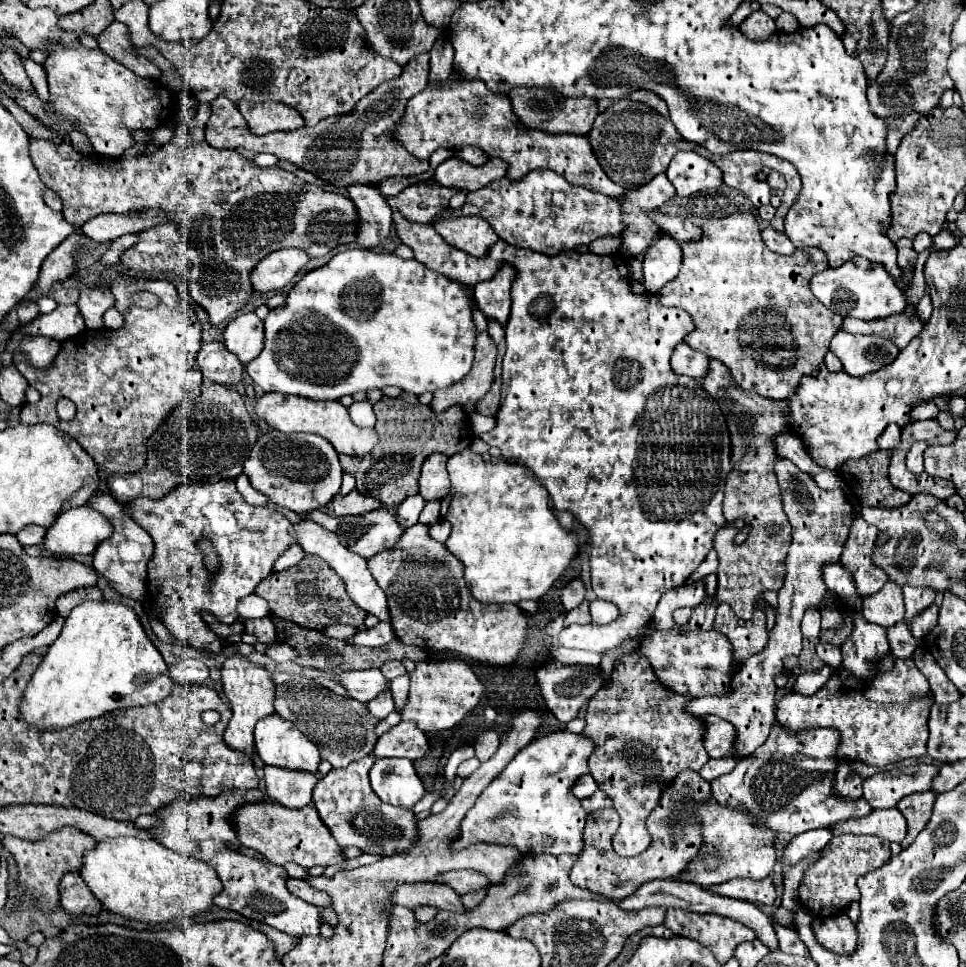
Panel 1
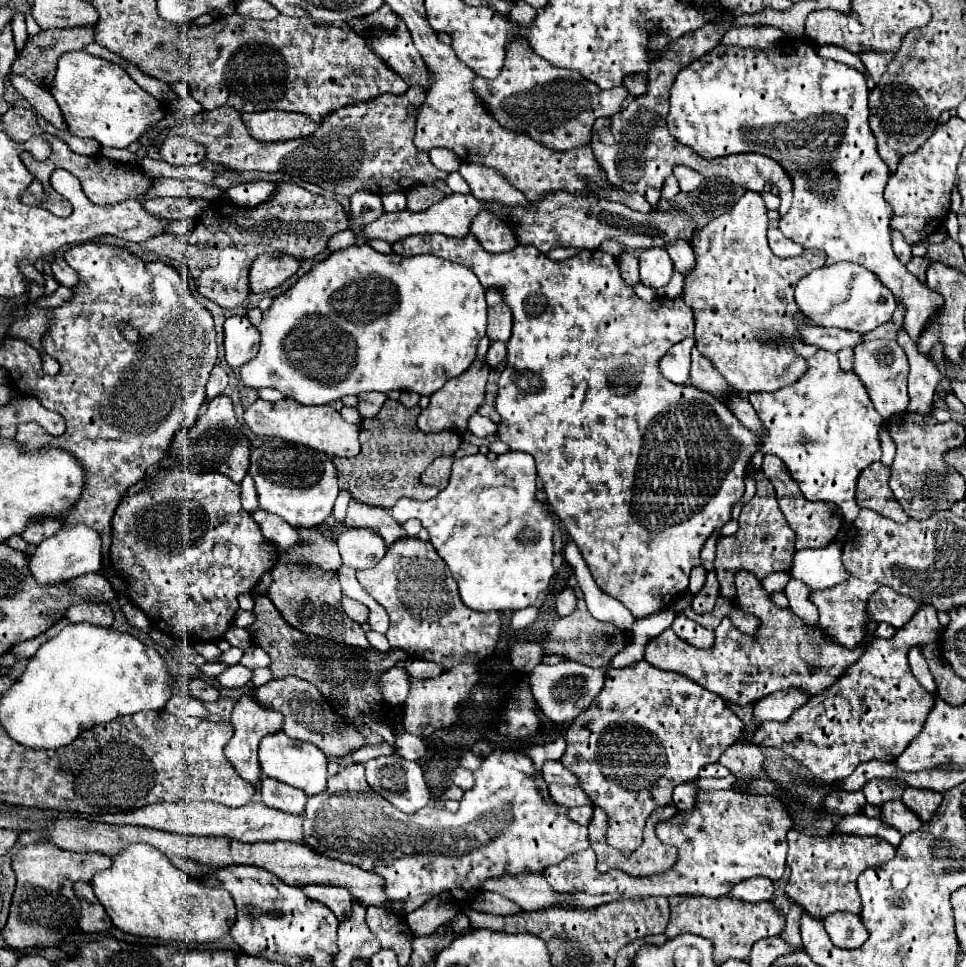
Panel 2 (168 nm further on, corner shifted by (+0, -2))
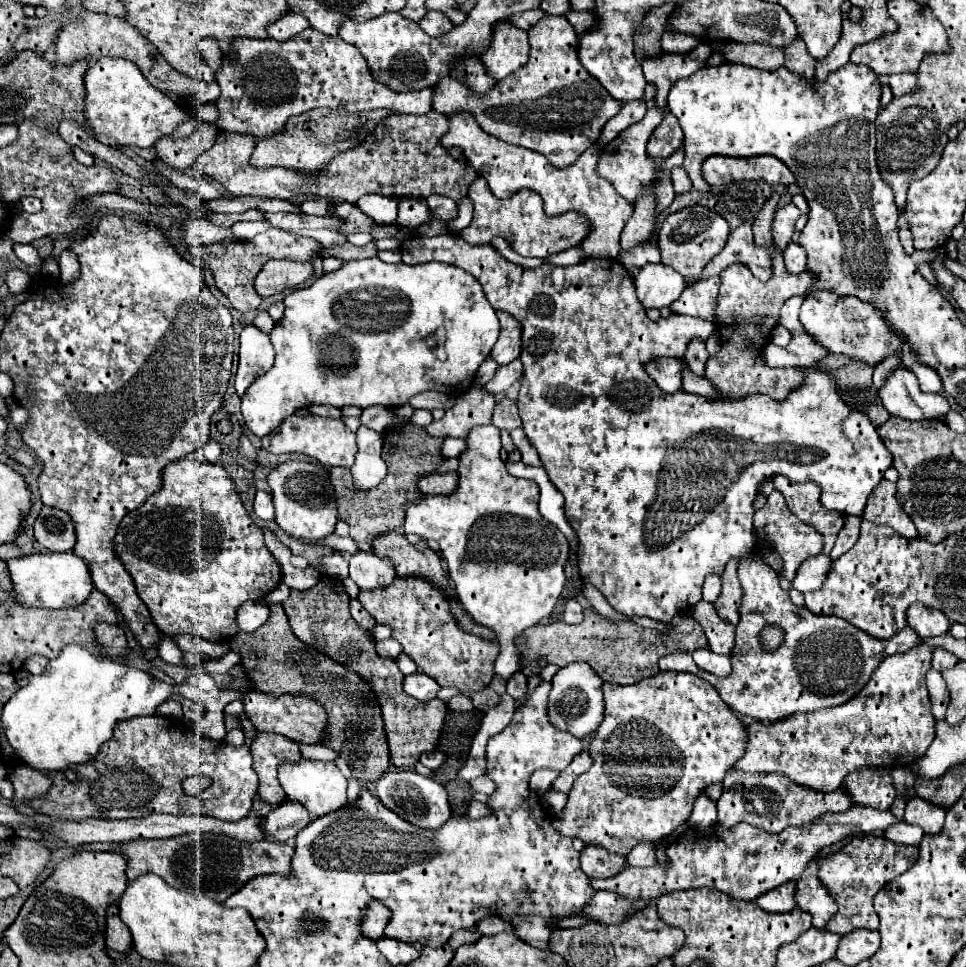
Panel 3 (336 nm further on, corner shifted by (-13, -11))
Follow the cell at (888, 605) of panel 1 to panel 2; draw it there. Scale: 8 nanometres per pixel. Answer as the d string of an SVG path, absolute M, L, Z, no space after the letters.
M881 587L879 591L875 591L875 595L871 595L871 601L867 603L867 613L873 621L885 621L899 629L915 615L915 611L919 611L919 607L919 601L899 595L891 591L891 587Z

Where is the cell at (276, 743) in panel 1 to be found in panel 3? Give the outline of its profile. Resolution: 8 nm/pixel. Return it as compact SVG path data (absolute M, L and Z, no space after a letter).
M300 758L296 762L284 760L284 762L280 762L280 768L278 768L278 782L280 782L280 786L284 788L284 792L288 794L290 800L296 800L296 802L306 806L306 810L310 812L312 818L334 812L348 802L348 798L346 798L346 778L336 768L334 762L308 760L308 758Z

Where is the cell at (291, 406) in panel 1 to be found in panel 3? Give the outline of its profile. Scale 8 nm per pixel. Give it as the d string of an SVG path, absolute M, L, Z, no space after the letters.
M288 416L272 434L262 438L262 446L268 452L302 452L316 458L324 466L346 466L350 468L358 454L356 434L338 418L322 418L322 416Z

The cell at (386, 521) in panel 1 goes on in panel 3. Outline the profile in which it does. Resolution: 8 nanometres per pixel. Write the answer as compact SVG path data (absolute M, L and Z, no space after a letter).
M360 550L350 558L350 578L358 584L358 588L370 590L392 584L396 570L388 556L380 558L374 552Z

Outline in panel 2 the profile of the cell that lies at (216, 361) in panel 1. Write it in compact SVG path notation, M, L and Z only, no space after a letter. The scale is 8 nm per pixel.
M219 365L213 369L211 373L211 379L207 383L207 399L215 399L223 393L223 389L227 387L227 373L225 369L221 369Z

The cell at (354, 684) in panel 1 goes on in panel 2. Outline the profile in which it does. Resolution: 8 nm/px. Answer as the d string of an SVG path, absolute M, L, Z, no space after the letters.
M391 667L387 673L381 675L381 687L383 687L383 699L387 705L403 705L407 693L409 693L411 675L405 667Z

